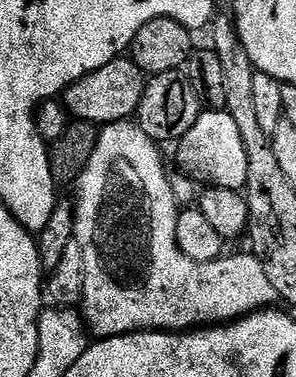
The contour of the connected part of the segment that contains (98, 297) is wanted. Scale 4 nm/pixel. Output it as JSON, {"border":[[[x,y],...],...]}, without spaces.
{"border":[[[136,122],[106,123],[98,130],[95,153],[91,153],[91,161],[87,161],[83,173],[77,178],[75,184],[75,190],[77,190],[75,229],[73,234],[75,242],[83,249],[83,269],[85,270],[83,297],[79,304],[79,311],[85,320],[85,326],[89,328],[94,336],[110,339],[116,335],[129,335],[133,331],[192,331],[203,327],[231,323],[235,319],[252,315],[254,311],[272,308],[278,302],[275,285],[271,285],[267,273],[263,273],[263,265],[257,260],[256,255],[252,253],[246,253],[246,255],[226,254],[224,257],[210,263],[200,263],[199,261],[191,261],[191,257],[187,257],[183,253],[183,249],[179,249],[175,237],[177,216],[179,214],[177,195],[173,192],[168,177],[165,176],[165,163],[161,160],[161,151],[162,148],[154,143],[152,139],[149,139],[147,133],[143,133],[143,129]]]}

